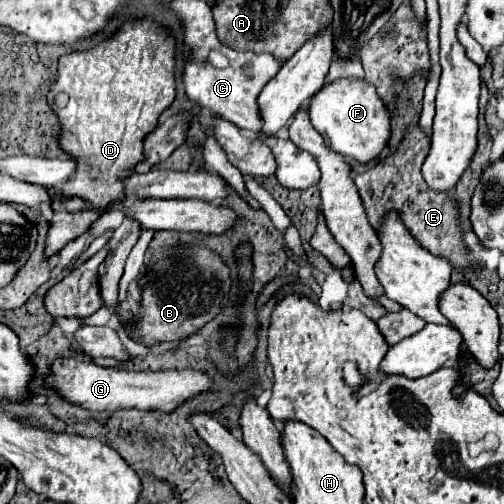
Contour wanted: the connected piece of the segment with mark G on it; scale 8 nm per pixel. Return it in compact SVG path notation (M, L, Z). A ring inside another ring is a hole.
M58 358L52 366L52 376L46 380L48 386L56 388L66 400L76 402L88 410L118 410L118 408L140 408L140 410L174 410L182 400L206 392L210 380L206 374L196 370L160 370L160 372L132 372L102 368L94 362L82 362L74 358Z

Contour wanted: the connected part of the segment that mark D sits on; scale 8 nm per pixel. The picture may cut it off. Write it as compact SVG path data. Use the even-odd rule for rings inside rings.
M148 20L128 22L116 36L96 48L60 58L58 80L50 88L48 100L60 92L68 94L68 104L58 110L64 128L60 146L76 156L80 164L78 174L68 180L60 192L86 200L88 208L78 214L68 214L60 202L54 202L54 218L46 240L48 256L86 232L108 204L120 198L120 178L142 160L144 136L156 128L158 116L174 100L174 40L164 28ZM68 216L74 220L74 228L68 228Z

